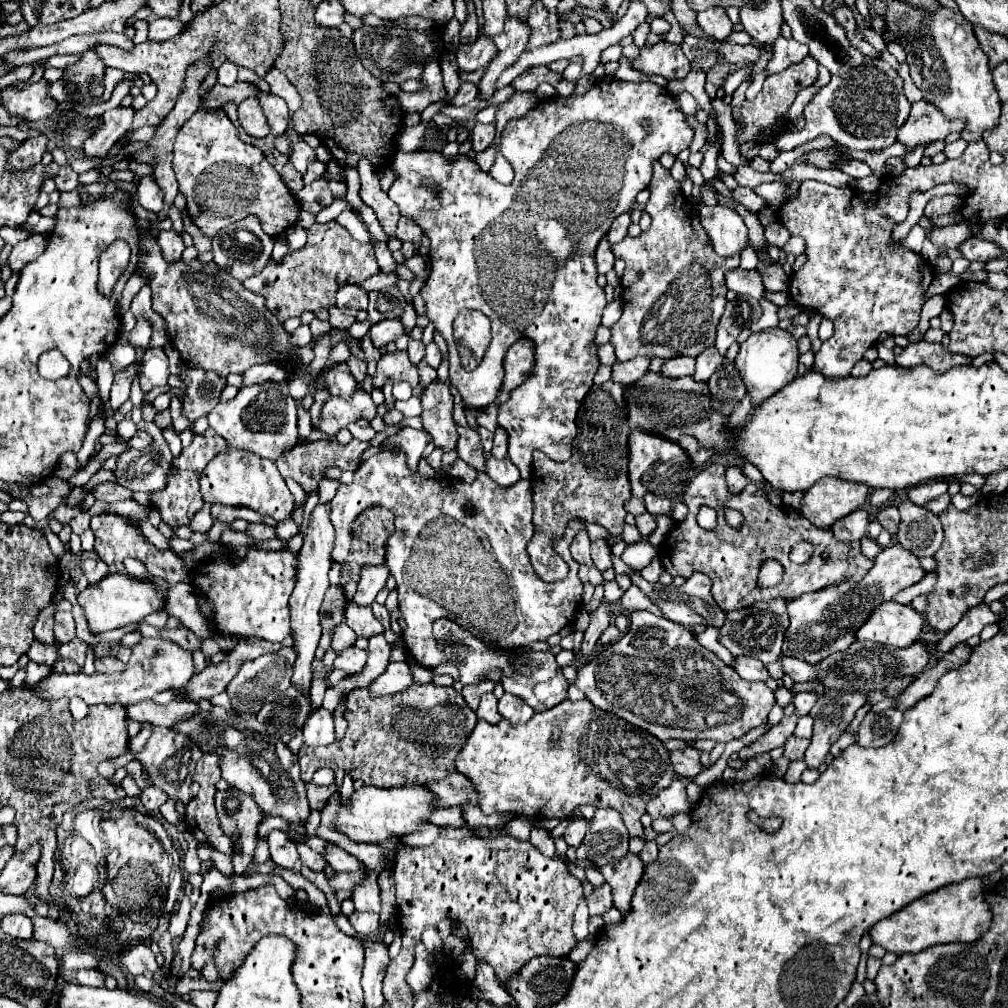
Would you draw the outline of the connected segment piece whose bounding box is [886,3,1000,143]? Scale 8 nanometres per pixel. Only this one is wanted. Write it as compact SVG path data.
M892 3L888 7L888 13L886 13L886 23L890 23L890 27L894 27L894 31L898 31L898 35L902 35L900 45L908 53L910 75L912 75L916 87L924 93L924 101L938 107L948 119L962 119L966 123L966 127L960 133L960 137L966 143L982 141L984 131L992 131L998 127L998 123L1000 123L1000 99L998 99L998 93L996 93L994 83L992 83L988 59L980 51L980 45L974 37L972 25L966 23L966 19L962 15L954 13L952 9L942 7L942 11L938 11L938 15L932 15L930 19L926 19L924 15L920 15L920 11L912 11L912 7L908 7L908 5Z

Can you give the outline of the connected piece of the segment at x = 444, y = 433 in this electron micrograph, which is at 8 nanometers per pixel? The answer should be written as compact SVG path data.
M432 381L422 393L422 409L424 429L432 435L434 443L444 451L452 451L458 443L458 431L452 419L454 397L450 383Z

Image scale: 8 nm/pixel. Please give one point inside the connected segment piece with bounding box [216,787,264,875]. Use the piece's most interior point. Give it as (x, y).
(239, 816)

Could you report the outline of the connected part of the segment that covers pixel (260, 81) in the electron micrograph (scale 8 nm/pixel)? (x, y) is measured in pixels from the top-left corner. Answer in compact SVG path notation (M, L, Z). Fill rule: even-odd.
M239 68L238 81L254 83L260 90L264 91L265 93L270 92L270 88L267 86L267 83L264 81L264 79L259 77L254 71L248 68Z

